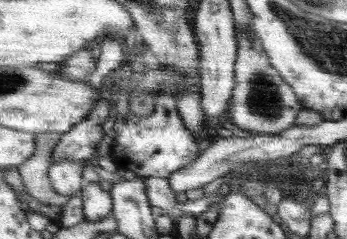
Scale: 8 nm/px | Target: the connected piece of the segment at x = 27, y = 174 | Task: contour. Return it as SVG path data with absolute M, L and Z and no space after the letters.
M57 132L36 134L33 154L25 163L18 165L27 193L30 193L34 199L38 199L42 205L63 207L71 199L70 196L56 193L52 189L48 177L48 170L51 166L51 153L60 138L61 134Z

